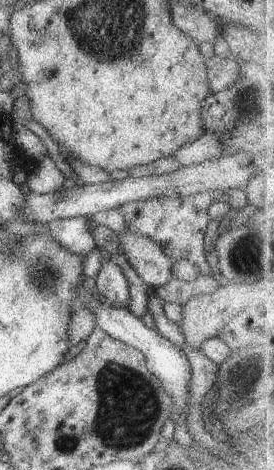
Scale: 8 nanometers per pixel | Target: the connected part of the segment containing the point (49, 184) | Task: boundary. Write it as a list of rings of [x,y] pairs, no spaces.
[[[46,155],[38,161],[37,167],[27,175],[25,189],[38,194],[52,193],[59,190],[65,180],[52,159]]]

